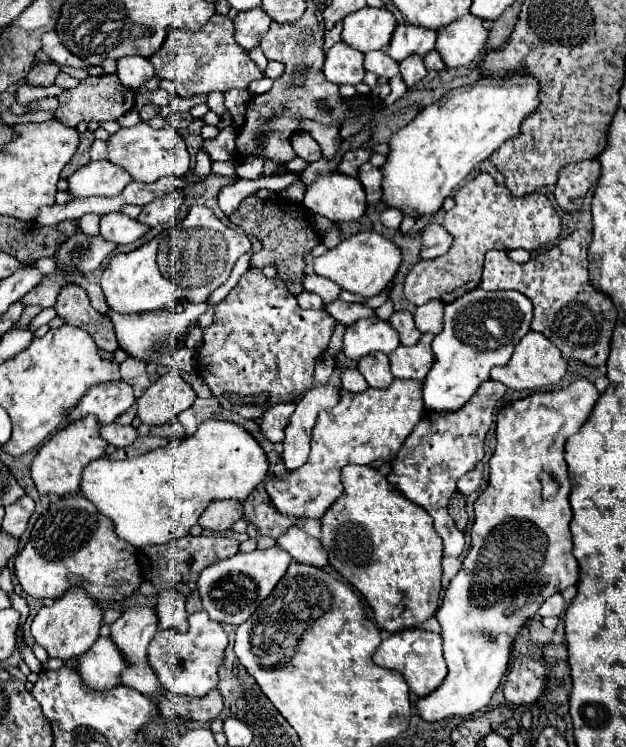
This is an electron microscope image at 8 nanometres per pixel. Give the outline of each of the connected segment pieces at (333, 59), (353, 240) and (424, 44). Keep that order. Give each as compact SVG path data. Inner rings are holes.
M343 41L333 45L325 55L323 75L335 85L359 85L363 81L365 69L361 65L361 51L345 45Z
M361 231L341 241L337 247L329 249L325 255L317 257L313 269L317 275L335 281L345 291L351 291L361 297L375 297L395 277L399 263L401 263L401 253L389 239L385 239L375 231Z
M399 25L393 31L387 53L393 61L401 63L409 55L425 57L435 47L437 33L429 33L429 29L413 29L413 25Z

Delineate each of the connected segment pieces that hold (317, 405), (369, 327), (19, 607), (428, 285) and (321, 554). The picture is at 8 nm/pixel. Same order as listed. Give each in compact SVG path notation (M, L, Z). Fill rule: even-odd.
M319 385L309 389L299 401L291 415L291 421L285 429L285 451L283 461L287 469L297 469L307 461L309 455L309 441L311 441L311 429L315 425L317 413L323 409L331 409L341 399L341 389L335 385Z
M377 317L357 321L357 325L349 325L343 335L343 353L351 361L359 361L363 355L371 353L393 353L399 347L397 331Z
M15 592L8 593L8 596L11 599L12 608L17 610L21 615L19 621L19 627L23 627L29 615L29 607L27 605L27 602L24 598L20 597L19 595L16 595Z
M479 173L475 179L467 181L457 191L455 203L457 205L445 213L443 221L443 227L453 237L451 249L433 261L419 261L405 279L405 297L417 307L431 299L451 303L459 295L473 291L481 281L483 259L487 251L537 251L543 245L555 241L561 233L561 219L543 193L515 197L505 185L495 183L495 179L487 173Z
M293 525L289 529L289 533L285 533L285 537L281 537L281 541L277 541L277 545L281 549L285 549L293 557L293 561L313 565L313 567L327 567L329 565L327 551L321 547L321 543L317 539L309 537L297 525Z

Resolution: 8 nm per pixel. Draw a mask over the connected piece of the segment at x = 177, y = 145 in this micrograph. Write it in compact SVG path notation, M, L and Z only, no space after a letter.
M137 123L113 133L107 139L107 159L125 169L135 181L141 183L153 183L159 177L167 175L183 177L191 165L185 139L171 125L165 125L163 129L153 129L149 123Z

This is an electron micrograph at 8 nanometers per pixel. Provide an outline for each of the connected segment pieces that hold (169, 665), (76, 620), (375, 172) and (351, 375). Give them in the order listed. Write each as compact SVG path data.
M205 611L193 613L189 617L187 633L177 631L157 631L149 643L149 663L157 671L161 683L177 695L203 697L211 689L217 687L217 671L223 665L225 649L229 645L229 637L223 631L223 625L213 621Z
M69 589L51 607L41 607L37 611L31 623L31 635L41 647L45 647L49 657L57 657L65 661L71 657L79 657L91 649L91 645L99 637L101 619L103 619L103 611L83 589Z
M363 163L359 167L359 177L357 177L367 193L367 203L369 205L379 205L381 203L381 171L371 165L371 163Z
M347 369L347 371L343 371L341 383L343 383L343 389L347 389L347 391L351 391L351 393L363 393L363 391L369 387L367 381L363 379L363 375L361 375L357 369Z

